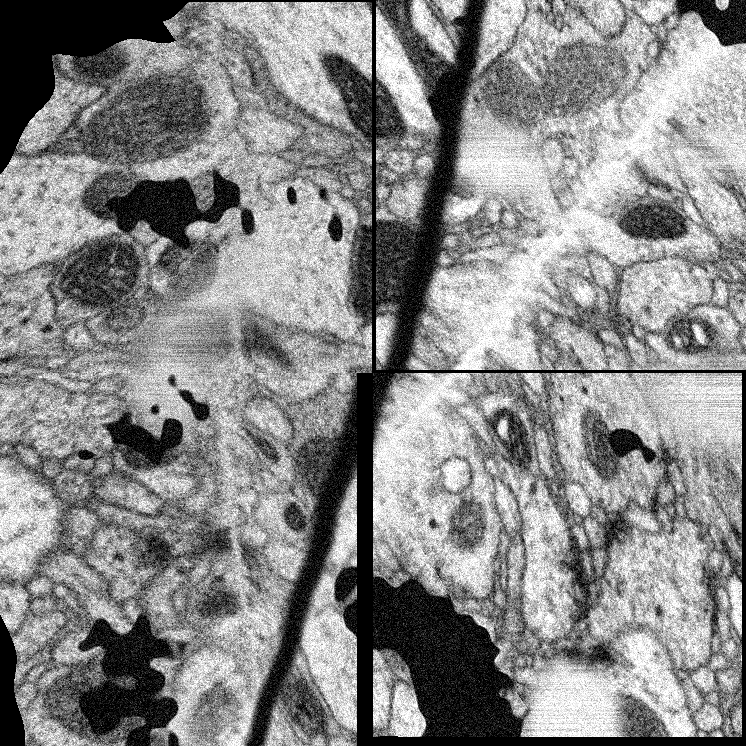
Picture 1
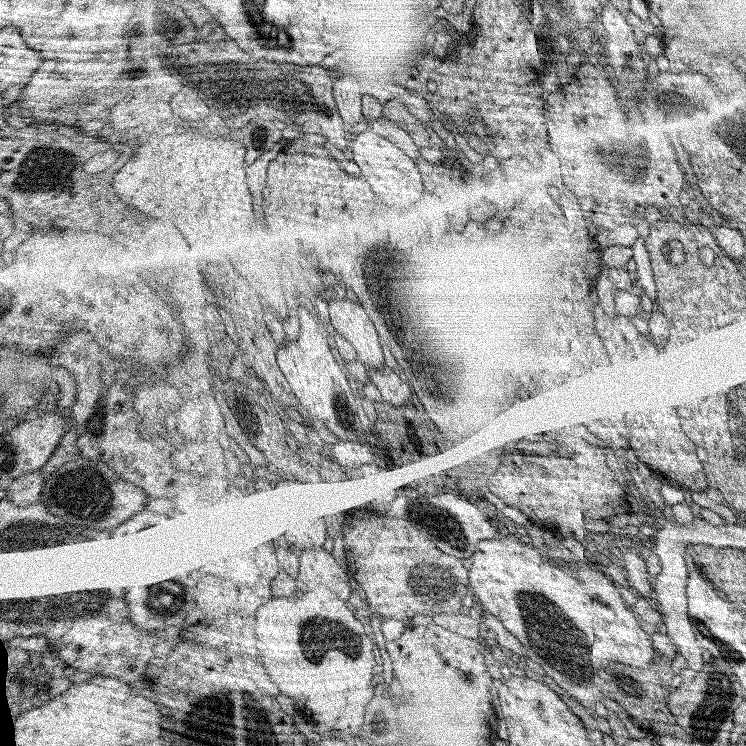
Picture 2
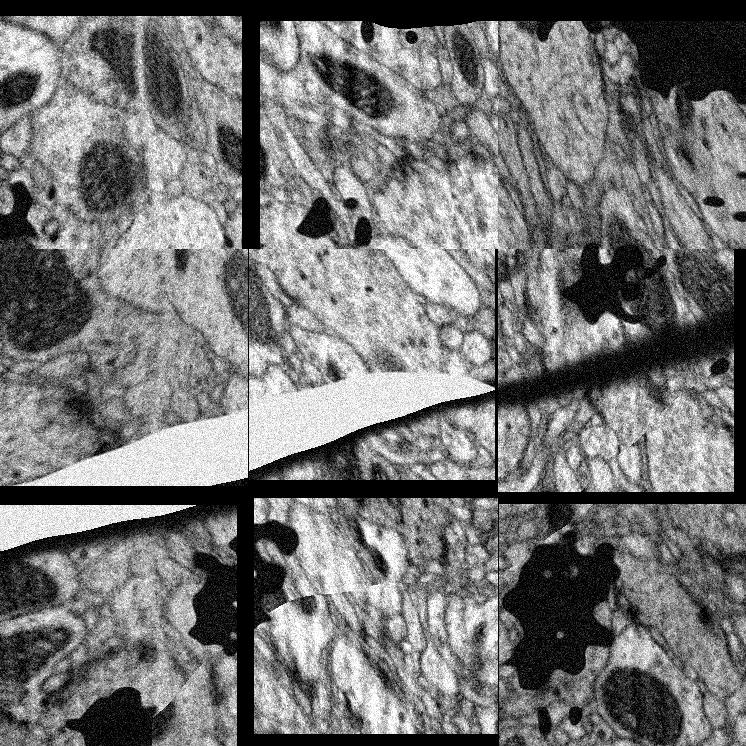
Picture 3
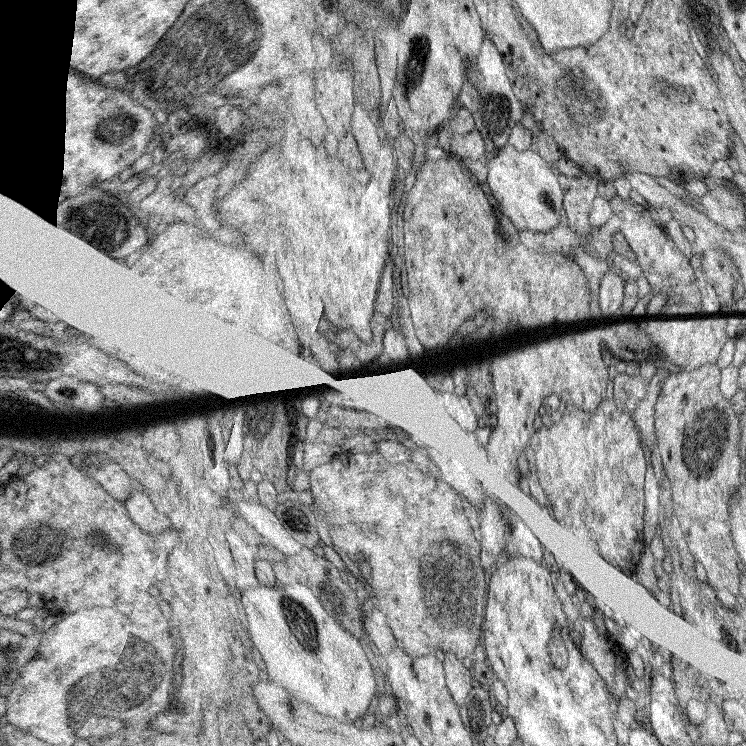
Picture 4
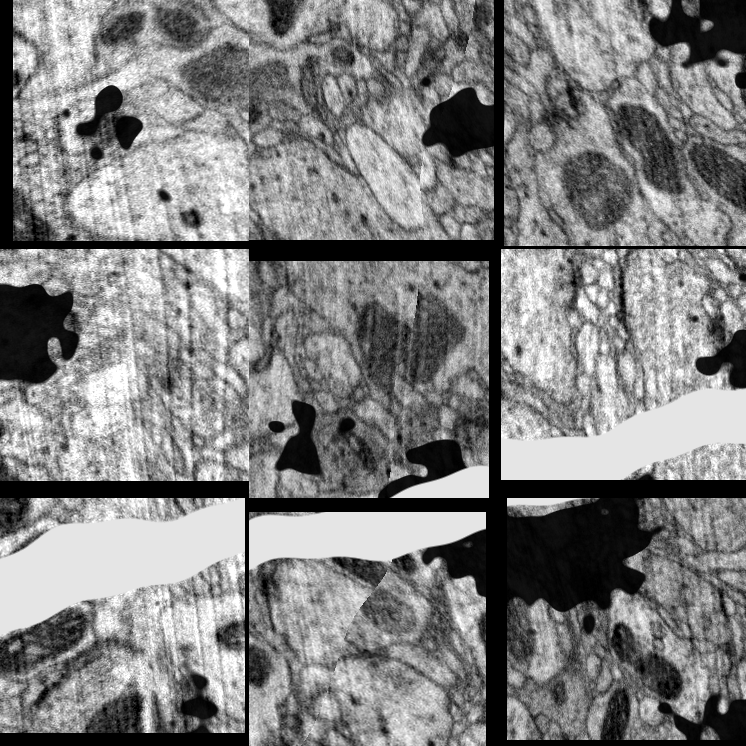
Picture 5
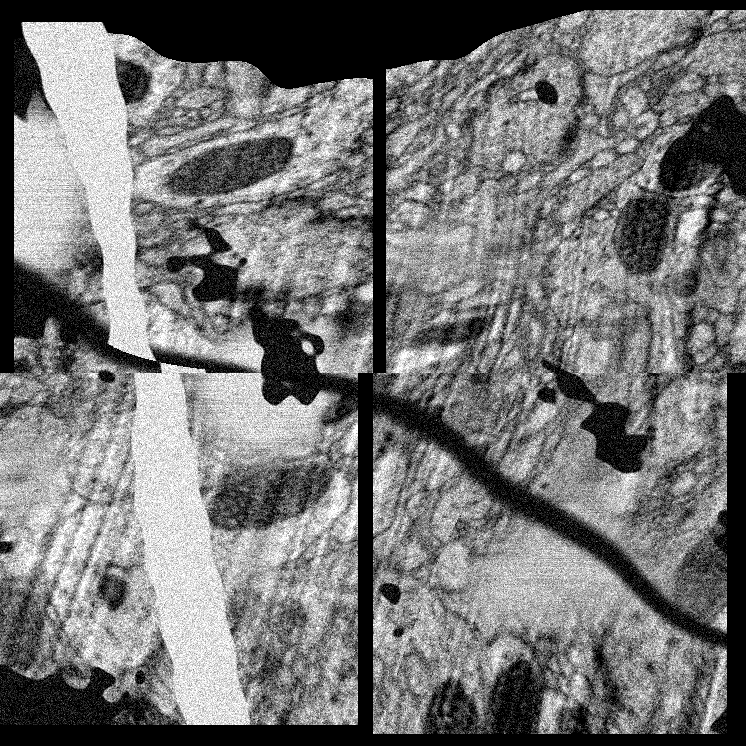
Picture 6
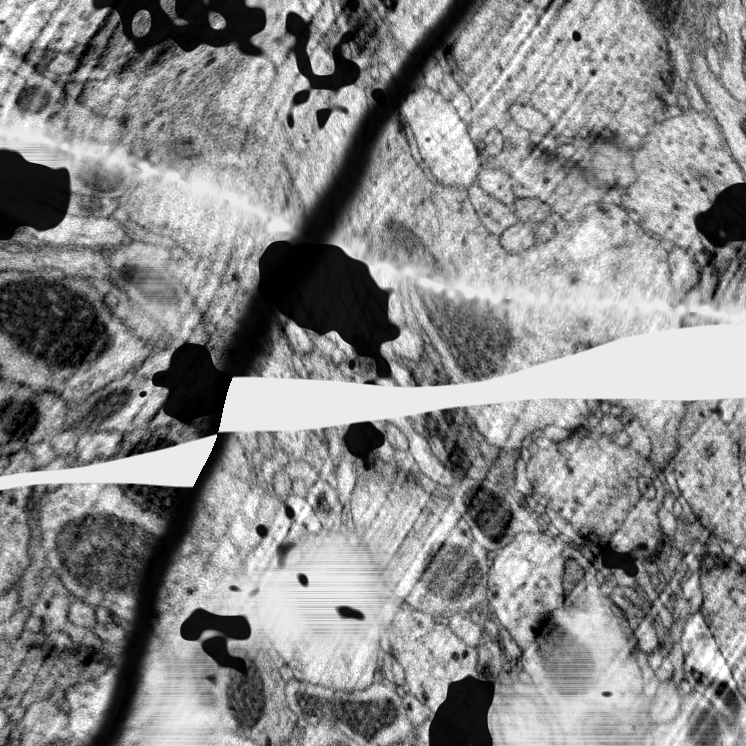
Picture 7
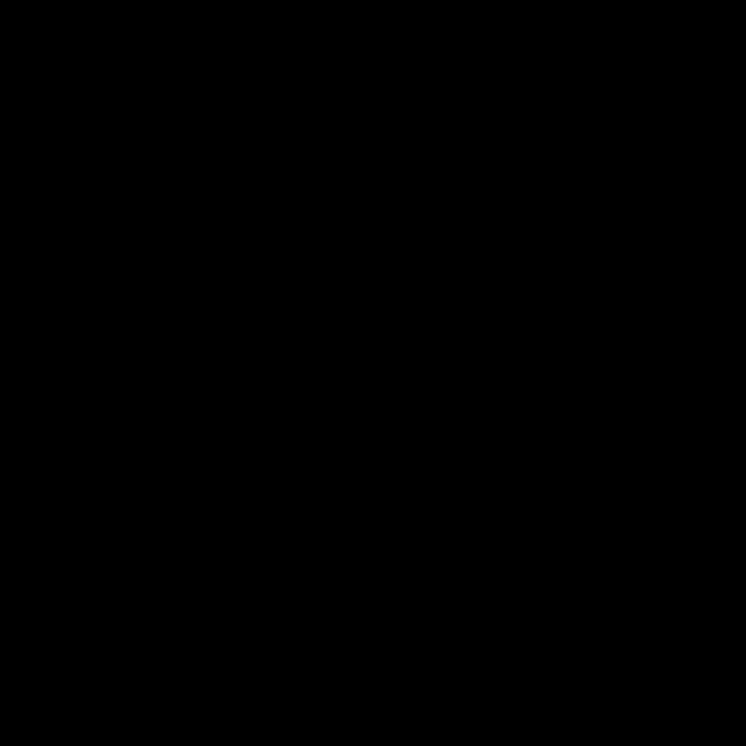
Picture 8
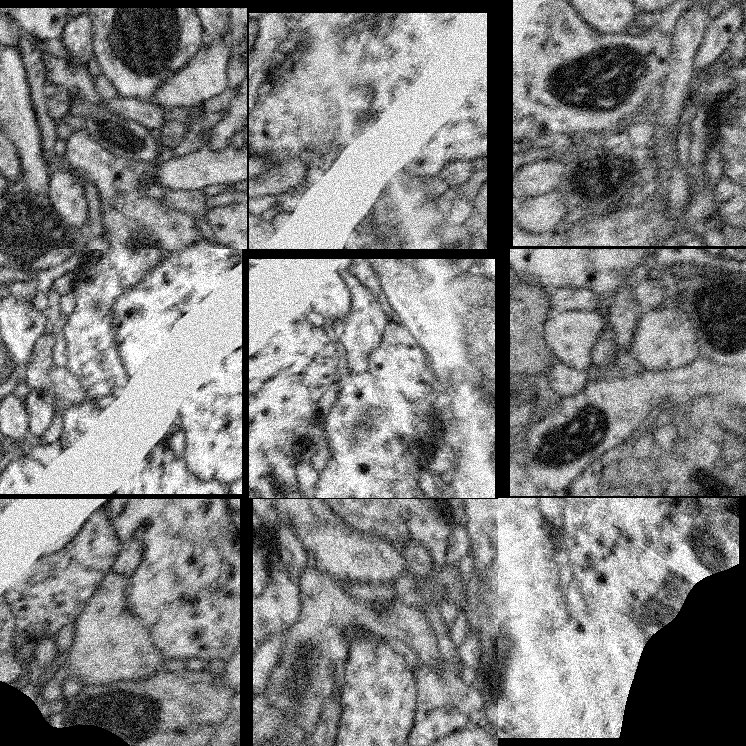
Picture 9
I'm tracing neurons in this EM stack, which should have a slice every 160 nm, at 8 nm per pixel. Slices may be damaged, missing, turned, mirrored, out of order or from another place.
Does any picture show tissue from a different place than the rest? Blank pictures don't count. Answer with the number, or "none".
9

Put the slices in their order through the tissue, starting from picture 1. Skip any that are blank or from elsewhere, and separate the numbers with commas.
1, 4, 7, 2, 5, 3, 6

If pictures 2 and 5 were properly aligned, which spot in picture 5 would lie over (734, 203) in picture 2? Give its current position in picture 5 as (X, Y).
(722, 240)

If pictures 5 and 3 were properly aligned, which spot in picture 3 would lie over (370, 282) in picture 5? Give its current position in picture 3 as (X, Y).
(372, 304)

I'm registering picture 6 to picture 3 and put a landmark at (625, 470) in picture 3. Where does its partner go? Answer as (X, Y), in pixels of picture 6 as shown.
(510, 190)

